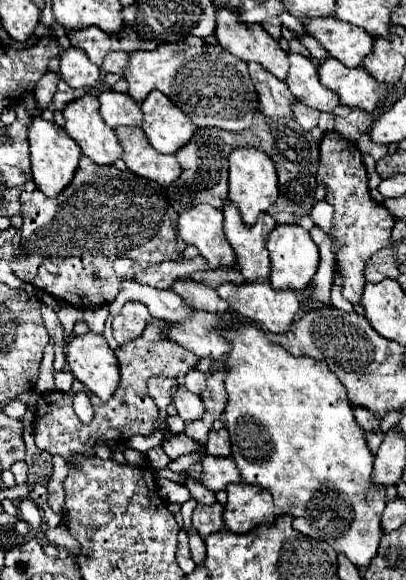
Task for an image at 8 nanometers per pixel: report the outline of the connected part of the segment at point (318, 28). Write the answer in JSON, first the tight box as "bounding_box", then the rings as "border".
{"bounding_box":[302,16,372,66],"border":[[[334,16],[330,18],[302,18],[306,32],[316,38],[322,48],[344,66],[362,66],[362,58],[370,54],[372,36],[362,28],[342,22]]]}

